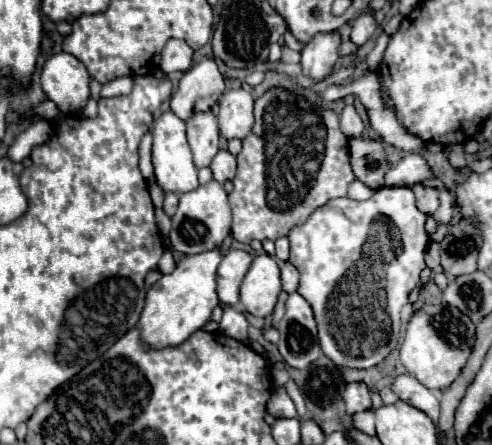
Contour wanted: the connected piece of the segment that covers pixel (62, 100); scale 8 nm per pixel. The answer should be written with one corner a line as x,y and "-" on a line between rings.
59,52
45,62
41,86
63,114
77,112
89,98
89,72
75,56

